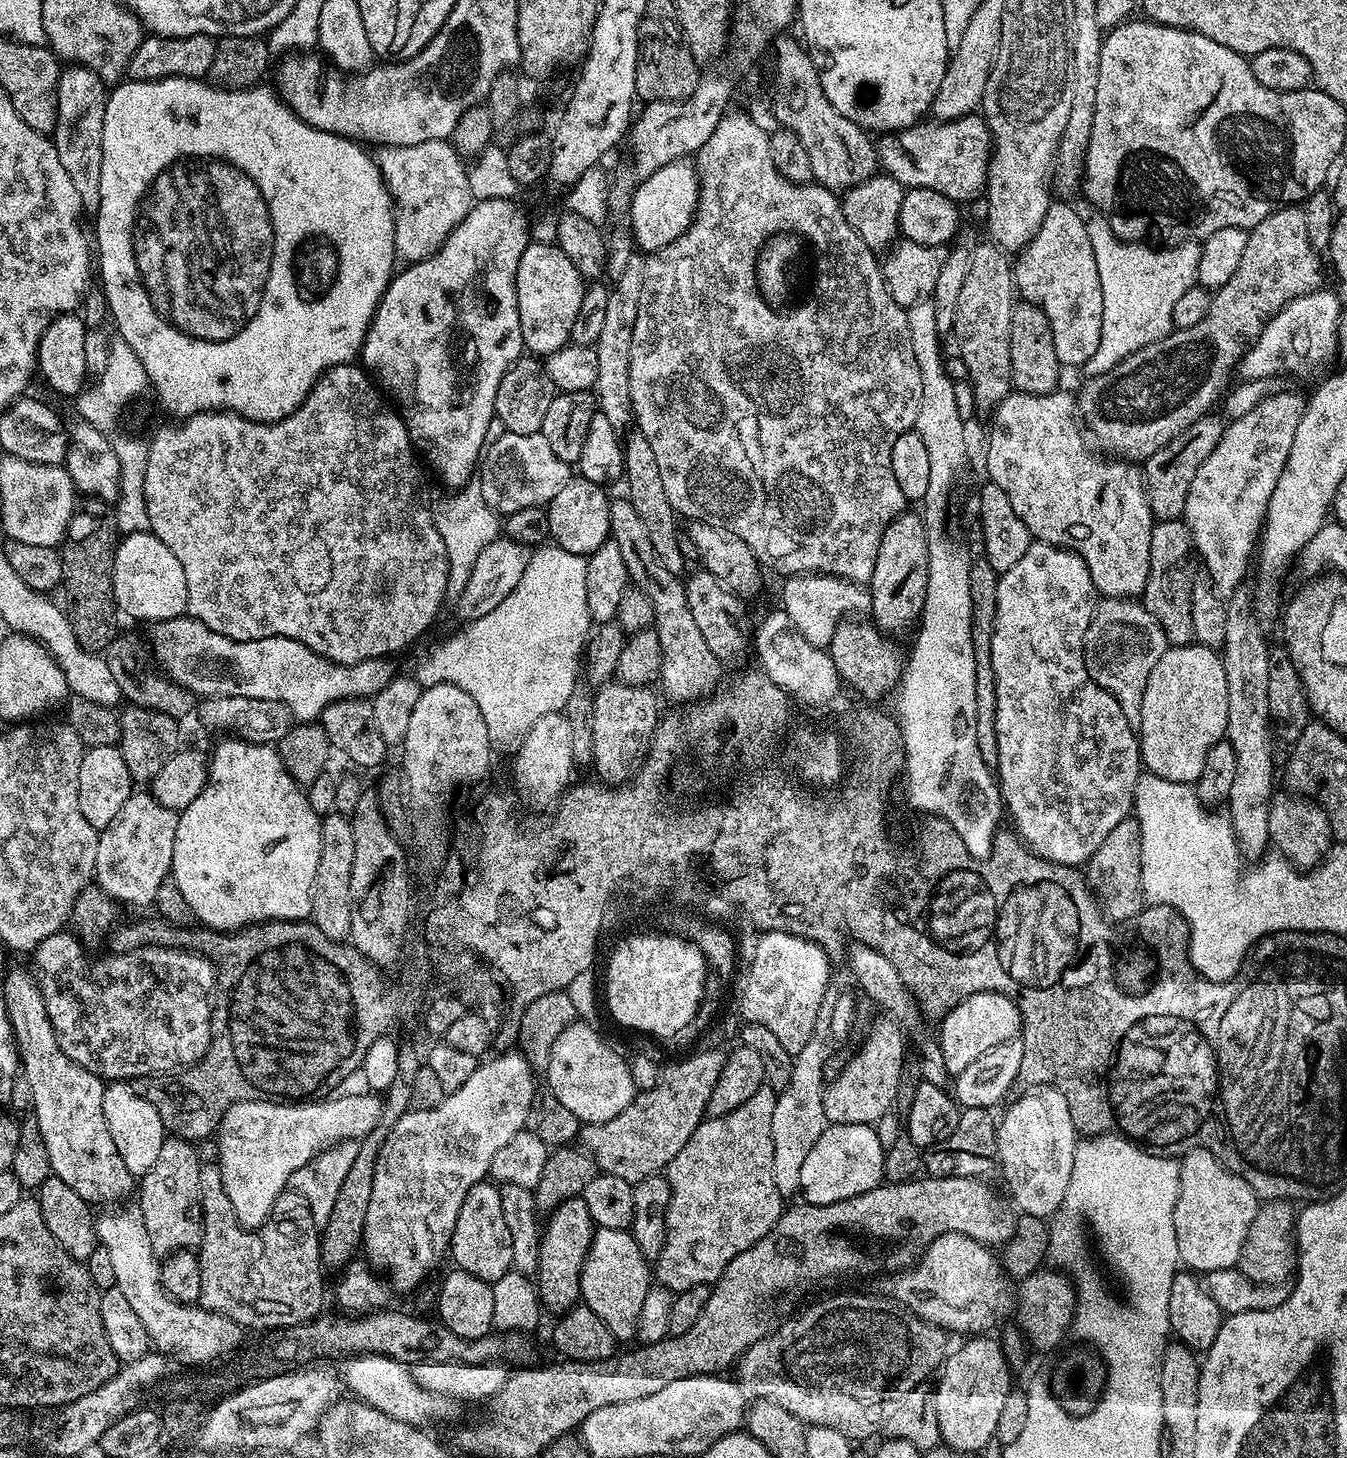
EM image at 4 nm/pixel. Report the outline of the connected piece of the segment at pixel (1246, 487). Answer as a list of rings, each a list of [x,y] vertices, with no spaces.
[[[1276,390],[1265,396],[1258,406],[1254,406],[1254,410],[1250,410],[1250,414],[1231,421],[1225,427],[1218,446],[1214,446],[1206,462],[1198,466],[1198,474],[1194,474],[1194,482],[1190,482],[1182,519],[1192,537],[1195,555],[1204,559],[1203,571],[1210,574],[1217,592],[1221,594],[1230,594],[1245,583],[1248,563],[1254,560],[1261,538],[1270,494],[1274,494],[1274,486],[1278,486],[1278,478],[1286,466],[1290,446],[1294,444],[1294,430],[1298,430],[1298,422],[1302,422],[1305,403],[1305,397],[1296,392]]]

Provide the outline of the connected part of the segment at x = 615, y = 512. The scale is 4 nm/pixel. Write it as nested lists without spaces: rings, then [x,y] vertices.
[[[627,498],[613,499],[610,503],[610,539],[618,542],[631,583],[646,593],[651,601],[653,625],[662,645],[662,670],[658,681],[660,687],[676,702],[688,704],[698,700],[705,692],[713,690],[723,677],[722,662],[710,650],[695,624],[690,606],[686,603],[681,577],[662,566],[650,543],[650,534],[646,534],[646,522],[642,522],[638,510],[634,510]]]

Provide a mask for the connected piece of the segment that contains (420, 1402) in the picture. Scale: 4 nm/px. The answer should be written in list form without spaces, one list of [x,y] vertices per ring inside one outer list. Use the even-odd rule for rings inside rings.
[[[352,1354],[343,1361],[342,1384],[348,1388],[353,1397],[363,1400],[371,1408],[382,1410],[382,1414],[390,1414],[398,1422],[413,1424],[415,1428],[432,1426],[438,1420],[444,1420],[456,1412],[457,1405],[449,1400],[447,1396],[439,1396],[422,1386],[414,1378],[409,1365],[398,1362],[394,1358],[385,1356],[365,1356],[363,1354]]]

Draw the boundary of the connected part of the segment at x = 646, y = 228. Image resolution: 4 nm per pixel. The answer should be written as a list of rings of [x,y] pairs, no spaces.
[[[691,159],[675,160],[662,166],[662,170],[654,170],[654,174],[643,177],[635,185],[632,204],[626,215],[635,247],[641,253],[651,254],[662,250],[662,246],[670,246],[670,242],[674,242],[674,238],[681,236],[692,224],[699,197],[700,184]]]

